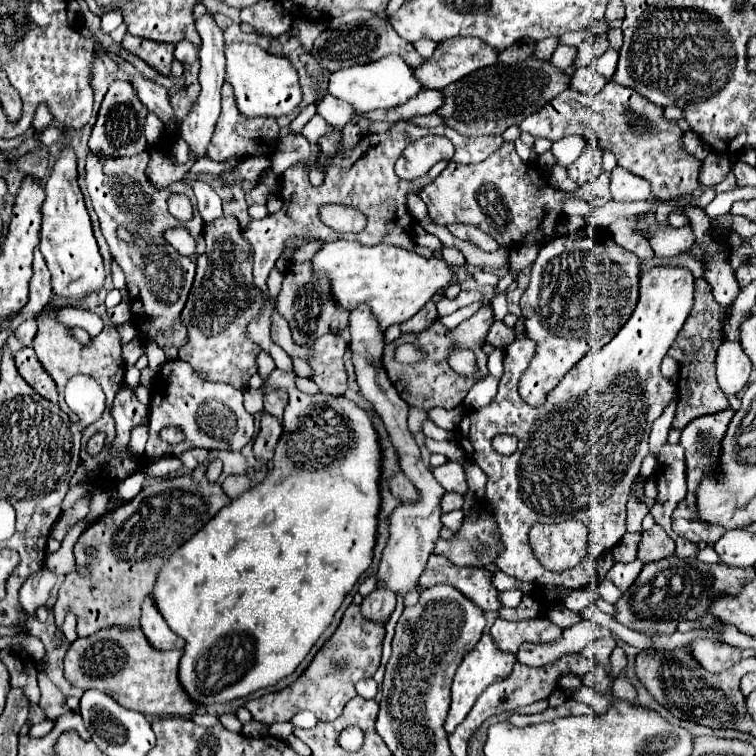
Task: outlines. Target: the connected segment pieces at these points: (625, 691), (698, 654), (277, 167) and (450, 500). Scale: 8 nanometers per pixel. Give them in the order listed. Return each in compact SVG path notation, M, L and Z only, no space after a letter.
M620 671L618 677L612 681L612 695L618 697L618 699L622 699L622 701L630 701L630 703L638 705L636 689L634 689L634 685L628 681L628 677L626 677L624 671Z
M694 639L688 645L694 659L698 659L706 671L710 673L720 673L730 669L736 661L740 661L744 657L742 649L736 649L732 645L726 643L718 643L718 641L710 641L710 639Z
M284 135L272 157L272 171L274 175L282 175L290 165L314 159L318 151L318 145L308 143L302 135Z
M446 493L446 495L443 495L440 503L442 514L462 509L463 503L464 497L462 495L458 493Z

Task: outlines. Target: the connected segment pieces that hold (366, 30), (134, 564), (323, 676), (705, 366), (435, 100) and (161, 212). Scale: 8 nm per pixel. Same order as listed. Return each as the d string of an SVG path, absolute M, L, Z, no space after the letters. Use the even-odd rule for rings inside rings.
M380 17L368 19L368 21L352 21L352 23L346 23L346 25L328 27L318 35L318 39L312 45L312 55L328 71L338 71L338 69L344 69L344 67L378 61L380 57L386 57L390 53L396 53L396 55L404 57L404 61L410 67L418 67L418 65L424 63L424 59L418 55L418 51L392 29L390 21L380 19Z
M210 451L208 459L224 461L224 471L216 483L206 481L200 465L190 475L146 483L134 499L112 509L84 531L74 547L74 555L78 565L90 567L92 575L90 579L78 579L78 573L72 571L64 577L54 607L58 625L62 625L62 617L68 611L78 617L78 637L88 637L106 627L140 625L142 601L150 593L150 585L154 585L154 573L180 545L230 503L230 497L222 491L222 481L228 475L246 475L248 471L242 453ZM88 547L94 547L94 557L88 557Z
M350 605L342 617L340 627L330 637L330 641L320 649L320 655L314 657L306 673L302 673L300 679L296 679L290 687L278 693L264 695L256 701L248 701L246 709L252 711L254 721L260 721L264 725L272 725L278 721L290 721L302 709L310 709L312 713L316 713L320 721L338 719L346 703L352 697L356 697L356 691L354 691L356 681L374 677L374 673L378 671L384 635L386 635L386 625L364 619L364 615L360 613L360 607Z
M696 279L694 287L696 287L694 289L694 307L690 311L690 317L686 319L676 341L668 349L668 355L680 363L678 409L676 409L676 417L672 423L674 429L684 429L688 419L728 409L728 399L726 399L724 391L718 387L716 365L714 365L716 349L724 339L724 323L728 319L728 309L720 307L714 301L706 279Z
M422 89L418 95L414 95L408 103L398 105L394 109L378 109L374 113L364 113L364 117L374 119L374 121L388 121L388 123L396 123L396 121L410 121L418 115L430 115L434 111L438 111L442 107L442 91L436 89Z
M148 151L140 153L138 157L120 157L118 161L102 161L100 157L94 157L90 153L86 161L86 185L88 185L94 211L100 219L102 233L110 245L110 253L126 273L132 323L140 331L142 341L156 341L158 347L182 347L186 343L186 329L180 321L180 311L186 305L186 299L194 281L196 259L200 253L204 253L204 247L206 247L204 229L202 229L202 219L198 217L196 205L194 205L192 187L180 181L166 189L156 189L144 175L148 161L150 161ZM174 191L184 193L192 201L194 213L190 221L178 221L168 213L168 197ZM120 225L126 225L132 233L136 233L134 247L126 245L116 237L116 229ZM178 225L184 225L190 231L190 235L196 239L198 243L196 255L182 257L168 243L164 243L162 239L164 229L178 227Z

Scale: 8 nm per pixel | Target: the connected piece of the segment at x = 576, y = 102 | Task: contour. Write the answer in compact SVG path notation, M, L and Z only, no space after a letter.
M608 81L606 87L594 97L574 89L562 91L558 97L538 109L538 113L526 117L520 123L520 131L528 131L534 137L546 137L550 141L580 135L588 145L612 151L620 167L634 175L646 177L656 199L678 199L680 195L690 195L698 187L702 163L680 147L682 129L678 123L668 121L662 107L646 101L646 97L634 89L616 85L612 81Z

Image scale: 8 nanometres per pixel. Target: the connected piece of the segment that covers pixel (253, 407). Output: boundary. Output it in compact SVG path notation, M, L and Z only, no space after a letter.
M246 389L244 391L244 401L246 401L246 409L256 415L260 413L264 407L262 407L262 395L260 395L260 389Z

